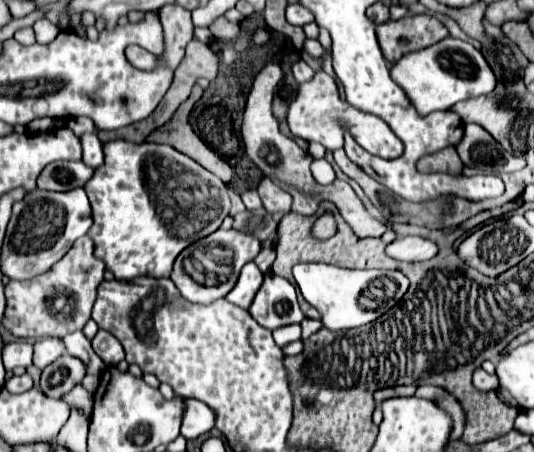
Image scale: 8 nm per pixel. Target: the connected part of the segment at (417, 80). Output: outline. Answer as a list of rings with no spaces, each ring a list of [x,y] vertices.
[[[452,36],[424,50],[406,54],[402,60],[398,60],[392,66],[390,74],[392,74],[392,80],[406,92],[406,96],[410,98],[410,102],[414,104],[420,116],[426,116],[438,110],[450,110],[456,102],[490,94],[496,86],[496,78],[488,62],[480,54],[480,50]]]

